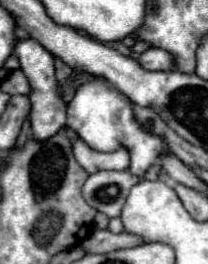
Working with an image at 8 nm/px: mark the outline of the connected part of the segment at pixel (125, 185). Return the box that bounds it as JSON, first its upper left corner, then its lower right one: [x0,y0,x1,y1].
[84,169,140,217]

